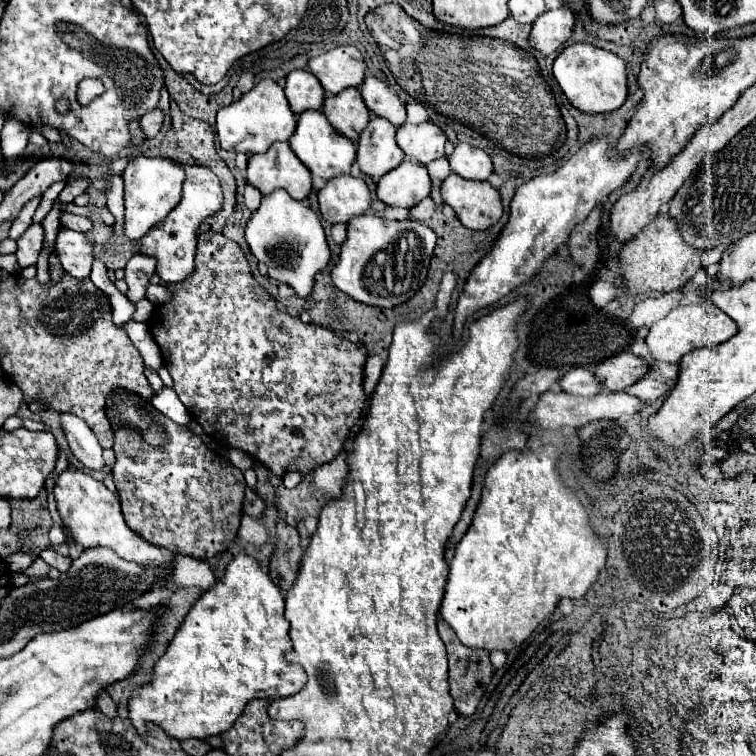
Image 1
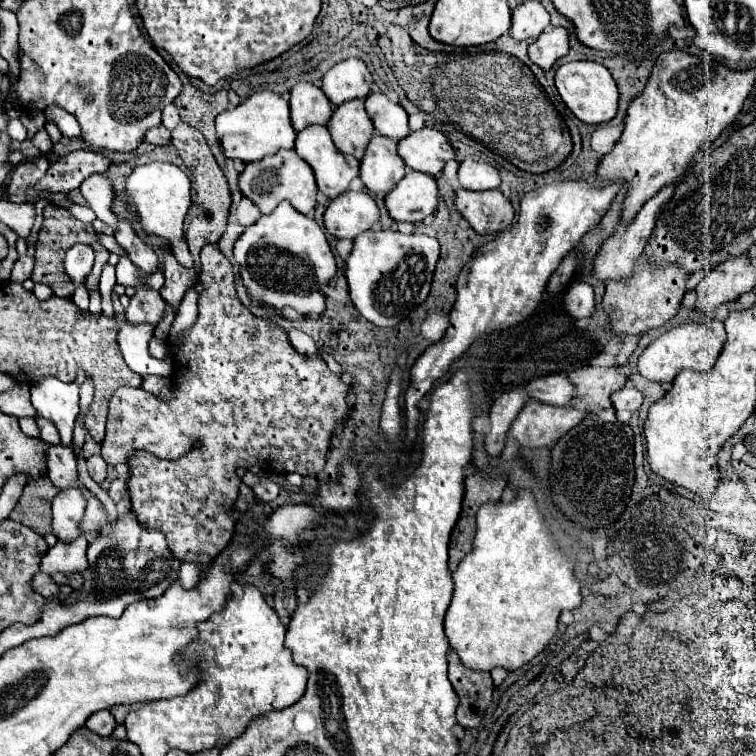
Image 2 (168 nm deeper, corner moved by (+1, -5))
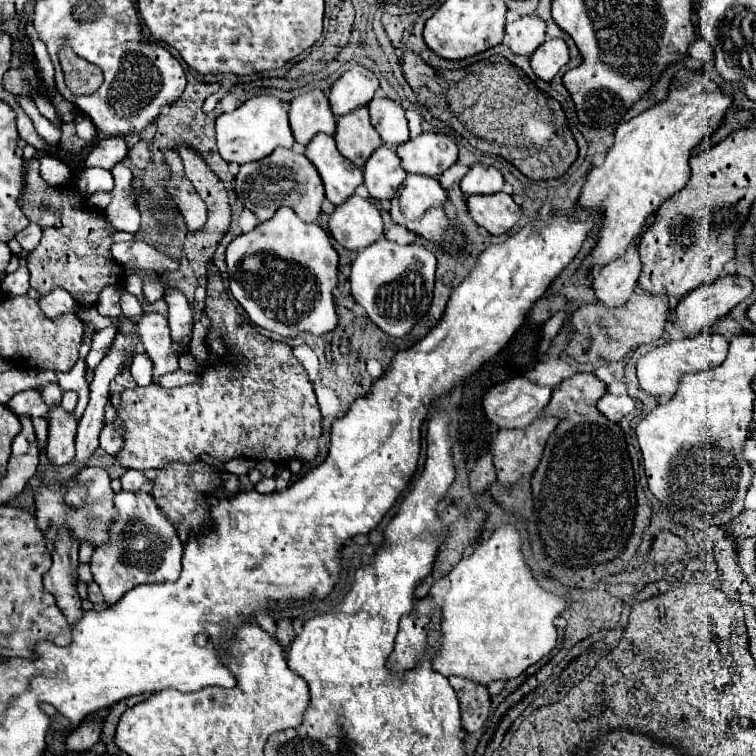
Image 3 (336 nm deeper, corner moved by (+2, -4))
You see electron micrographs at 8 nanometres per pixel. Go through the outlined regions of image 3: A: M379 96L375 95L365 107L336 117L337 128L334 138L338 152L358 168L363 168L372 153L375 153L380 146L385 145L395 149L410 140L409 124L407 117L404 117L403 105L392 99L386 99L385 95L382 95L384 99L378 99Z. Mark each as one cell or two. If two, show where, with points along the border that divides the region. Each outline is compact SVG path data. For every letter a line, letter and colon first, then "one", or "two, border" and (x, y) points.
A: two, border (367, 106), (369, 121), (384, 144)

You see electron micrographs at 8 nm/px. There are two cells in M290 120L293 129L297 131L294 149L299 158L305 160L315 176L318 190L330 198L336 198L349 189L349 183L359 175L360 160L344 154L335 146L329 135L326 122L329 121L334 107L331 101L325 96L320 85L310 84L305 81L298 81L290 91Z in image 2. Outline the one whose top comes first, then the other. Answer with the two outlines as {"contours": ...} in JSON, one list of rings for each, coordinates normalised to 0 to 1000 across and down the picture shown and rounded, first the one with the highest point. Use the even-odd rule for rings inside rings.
{"contours":[[[[396,106],[384,124],[384,159],[393,176],[411,164],[431,165],[442,142],[422,111]]],[[[411,164],[405,167],[402,172],[397,172],[392,180],[389,197],[393,206],[411,220],[421,251],[435,263],[444,262],[458,254],[462,250],[462,242],[475,231],[476,212],[455,204],[443,193],[431,165]]]]}

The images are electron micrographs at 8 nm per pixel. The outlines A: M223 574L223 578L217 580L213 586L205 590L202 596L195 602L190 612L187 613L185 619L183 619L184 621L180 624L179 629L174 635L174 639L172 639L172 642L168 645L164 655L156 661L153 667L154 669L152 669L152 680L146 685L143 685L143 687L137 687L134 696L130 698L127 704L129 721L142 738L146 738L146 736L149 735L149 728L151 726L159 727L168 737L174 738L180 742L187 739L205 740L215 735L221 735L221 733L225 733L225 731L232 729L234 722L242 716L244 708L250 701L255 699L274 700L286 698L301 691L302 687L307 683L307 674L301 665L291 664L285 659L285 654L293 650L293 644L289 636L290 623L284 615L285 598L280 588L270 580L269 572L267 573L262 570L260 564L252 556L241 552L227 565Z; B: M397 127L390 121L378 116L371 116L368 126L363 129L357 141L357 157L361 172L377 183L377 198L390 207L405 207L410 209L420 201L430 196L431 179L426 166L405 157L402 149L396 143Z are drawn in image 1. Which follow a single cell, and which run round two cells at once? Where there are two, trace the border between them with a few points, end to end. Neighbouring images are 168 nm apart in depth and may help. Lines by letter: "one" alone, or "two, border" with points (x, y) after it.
A: one
B: two, border (405, 158), (390, 170), (376, 181)

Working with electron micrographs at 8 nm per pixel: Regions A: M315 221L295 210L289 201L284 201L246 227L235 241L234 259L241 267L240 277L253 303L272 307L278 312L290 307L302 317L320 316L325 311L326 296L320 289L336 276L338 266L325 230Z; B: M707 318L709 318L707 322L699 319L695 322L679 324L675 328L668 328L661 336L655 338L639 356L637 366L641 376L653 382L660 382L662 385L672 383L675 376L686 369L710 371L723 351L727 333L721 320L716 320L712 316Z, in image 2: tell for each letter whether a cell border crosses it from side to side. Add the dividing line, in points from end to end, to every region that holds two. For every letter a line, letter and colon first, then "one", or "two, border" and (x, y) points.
A: one
B: one

